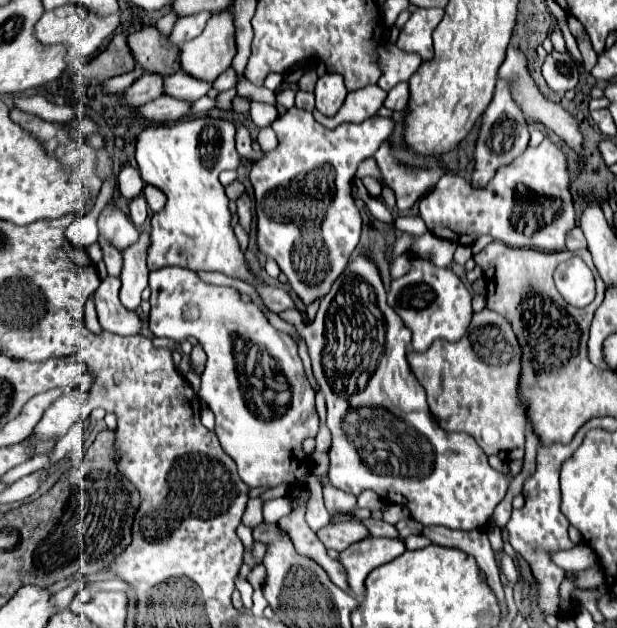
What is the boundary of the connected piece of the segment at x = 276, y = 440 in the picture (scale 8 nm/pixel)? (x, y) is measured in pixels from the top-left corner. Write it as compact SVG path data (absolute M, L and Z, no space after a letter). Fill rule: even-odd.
M163 267L149 273L149 289L151 289L151 315L149 329L155 337L169 337L177 343L183 343L187 337L195 337L205 353L207 365L201 377L199 397L215 415L215 433L221 441L223 451L237 463L239 477L249 487L269 485L275 487L279 483L287 483L289 487L301 487L301 501L309 499L305 487L305 477L311 469L307 455L301 449L301 441L307 437L315 437L319 429L319 417L315 411L315 393L305 377L303 363L297 355L295 341L277 331L265 315L257 309L255 303L241 301L241 295L233 287L219 287L201 281L201 277L183 267ZM241 349L241 379L239 379L239 359L237 353Z

